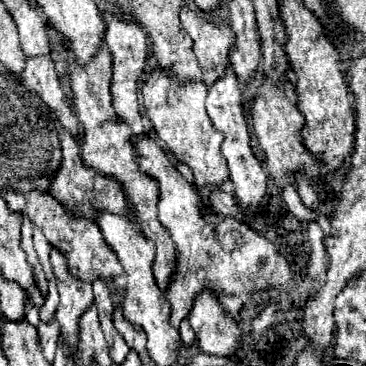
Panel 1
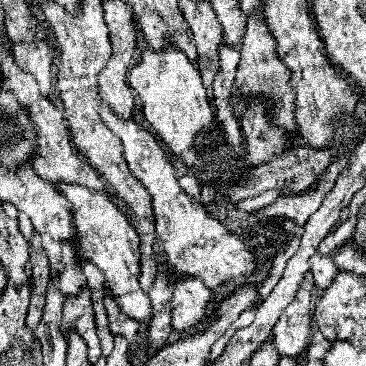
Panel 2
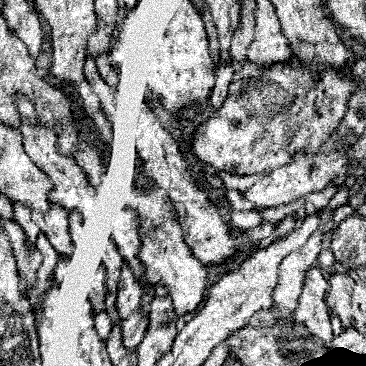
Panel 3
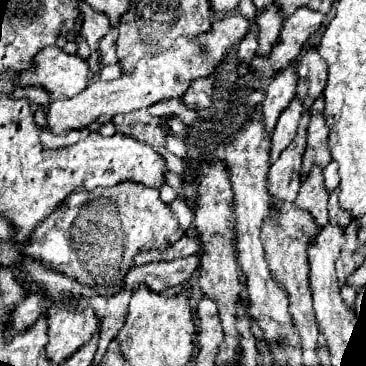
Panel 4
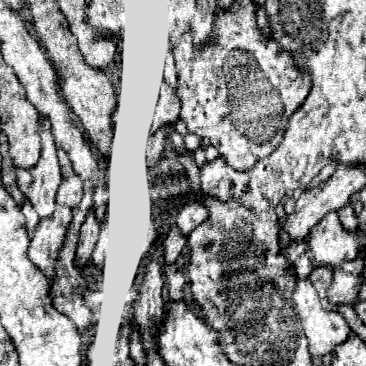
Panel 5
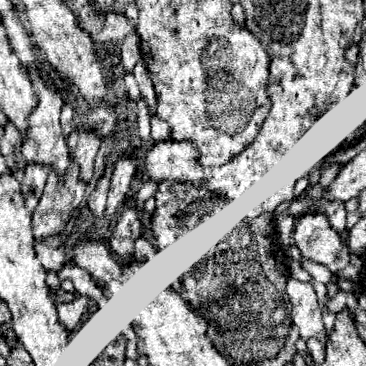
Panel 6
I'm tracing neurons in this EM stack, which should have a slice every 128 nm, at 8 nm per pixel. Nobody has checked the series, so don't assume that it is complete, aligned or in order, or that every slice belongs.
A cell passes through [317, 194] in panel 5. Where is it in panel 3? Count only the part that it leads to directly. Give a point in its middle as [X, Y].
[241, 292]

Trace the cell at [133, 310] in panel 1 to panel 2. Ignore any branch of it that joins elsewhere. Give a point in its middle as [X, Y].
[106, 237]

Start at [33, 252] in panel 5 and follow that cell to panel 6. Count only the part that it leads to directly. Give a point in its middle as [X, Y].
[61, 200]

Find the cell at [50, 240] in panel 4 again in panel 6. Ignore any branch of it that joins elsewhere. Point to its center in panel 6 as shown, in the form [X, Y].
[211, 75]

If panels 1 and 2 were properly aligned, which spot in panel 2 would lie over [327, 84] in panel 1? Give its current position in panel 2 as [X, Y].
[326, 99]

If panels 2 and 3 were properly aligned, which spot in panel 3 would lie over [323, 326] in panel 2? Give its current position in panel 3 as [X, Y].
[345, 328]

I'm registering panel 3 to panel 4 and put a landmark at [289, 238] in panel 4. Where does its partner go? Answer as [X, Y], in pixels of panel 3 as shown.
[54, 157]

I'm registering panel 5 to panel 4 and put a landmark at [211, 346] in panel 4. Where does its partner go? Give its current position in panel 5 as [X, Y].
[87, 39]

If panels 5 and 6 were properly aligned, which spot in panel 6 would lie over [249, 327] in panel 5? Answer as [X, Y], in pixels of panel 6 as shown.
[254, 336]

